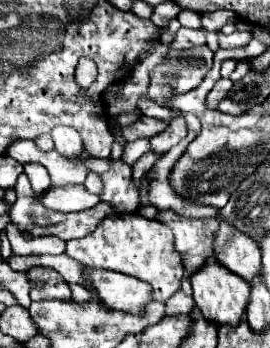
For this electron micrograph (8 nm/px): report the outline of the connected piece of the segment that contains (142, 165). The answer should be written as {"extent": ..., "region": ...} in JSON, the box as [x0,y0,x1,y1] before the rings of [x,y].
{"extent":[131,151,159,189],"region":[[[149,151],[149,153],[145,153],[143,157],[139,157],[139,159],[131,165],[131,169],[133,169],[133,185],[137,185],[137,189],[141,187],[143,175],[151,169],[151,165],[153,165],[155,159],[159,159],[159,155],[153,153],[153,151]]]}

